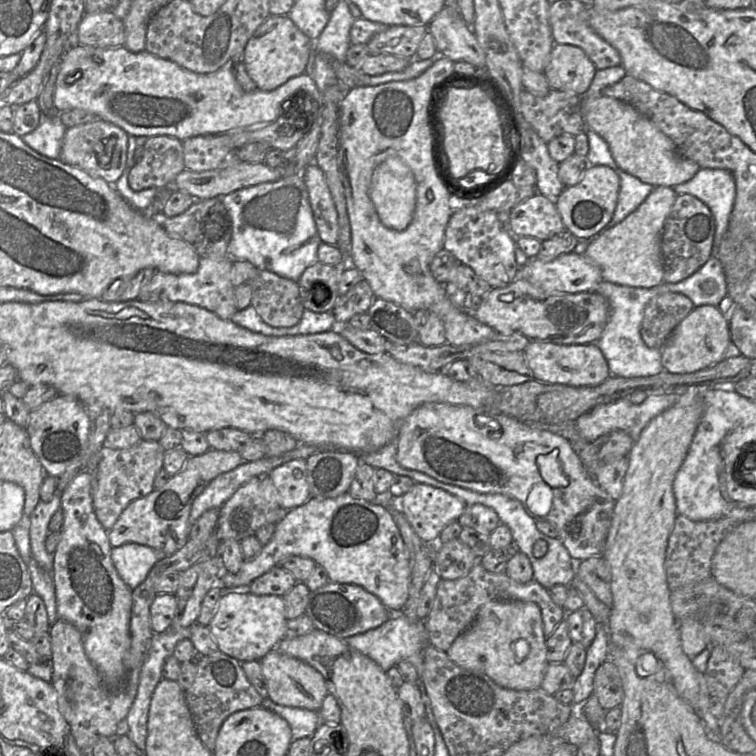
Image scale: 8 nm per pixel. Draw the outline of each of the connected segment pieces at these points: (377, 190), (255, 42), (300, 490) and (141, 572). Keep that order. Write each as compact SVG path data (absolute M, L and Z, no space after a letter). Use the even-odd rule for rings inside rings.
M388 158L376 167L369 196L385 227L402 231L410 225L416 205L416 182L410 168L400 158Z
M270 15L248 40L242 62L257 89L271 91L305 72L313 42L315 41L311 41L288 15Z
M292 459L270 472L270 477L279 493L280 505L285 510L304 504L311 497L307 479L307 462Z
M126 543L111 549L117 573L132 590L146 579L153 566L164 557L161 552L138 543Z

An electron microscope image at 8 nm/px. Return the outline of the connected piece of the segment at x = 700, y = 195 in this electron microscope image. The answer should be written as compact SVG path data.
M700 168L688 181L673 187L676 194L691 194L704 202L712 212L716 231L713 255L728 230L736 185L731 172L724 169Z

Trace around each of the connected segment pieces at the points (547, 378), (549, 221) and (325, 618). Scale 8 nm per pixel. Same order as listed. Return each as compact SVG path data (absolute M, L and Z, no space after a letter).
M531 340L523 352L533 378L544 383L586 387L598 385L611 376L607 360L596 343L562 345Z
M536 193L510 210L509 231L516 238L533 237L540 241L545 241L565 231L565 226L557 211L555 201Z
M329 581L310 591L305 612L316 629L338 638L347 638L375 629L391 617L391 611L374 594L359 585Z

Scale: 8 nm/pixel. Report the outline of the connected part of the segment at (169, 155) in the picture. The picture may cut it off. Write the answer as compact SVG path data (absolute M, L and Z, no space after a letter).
M170 136L149 137L144 156L128 175L134 191L173 187L175 178L185 170L182 141Z

